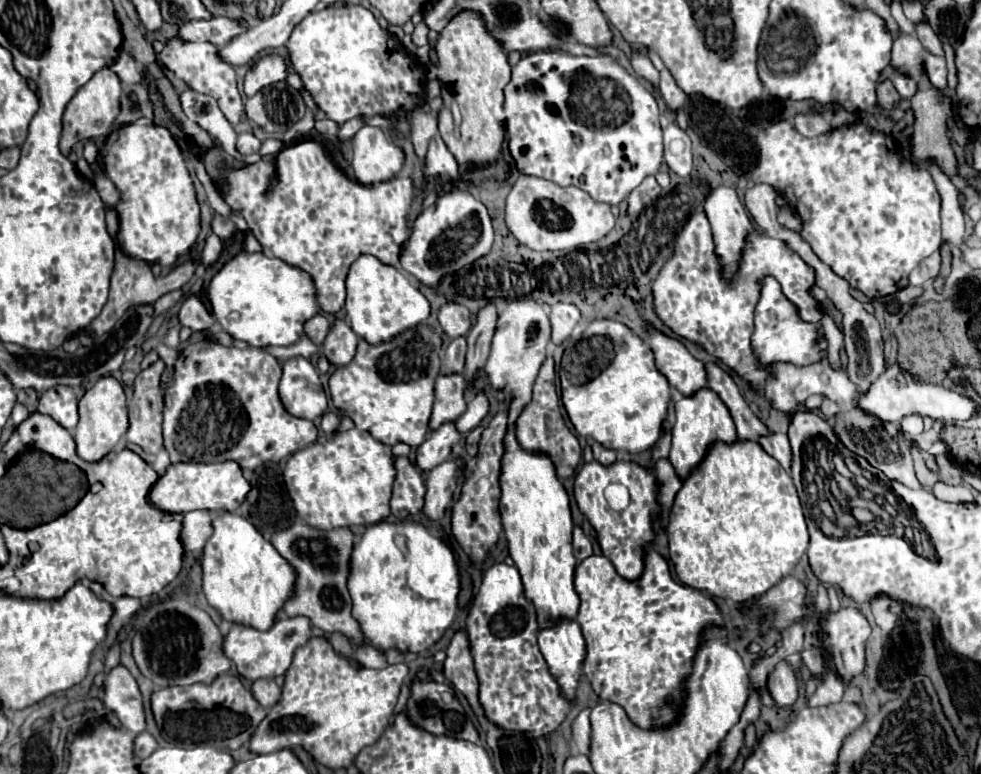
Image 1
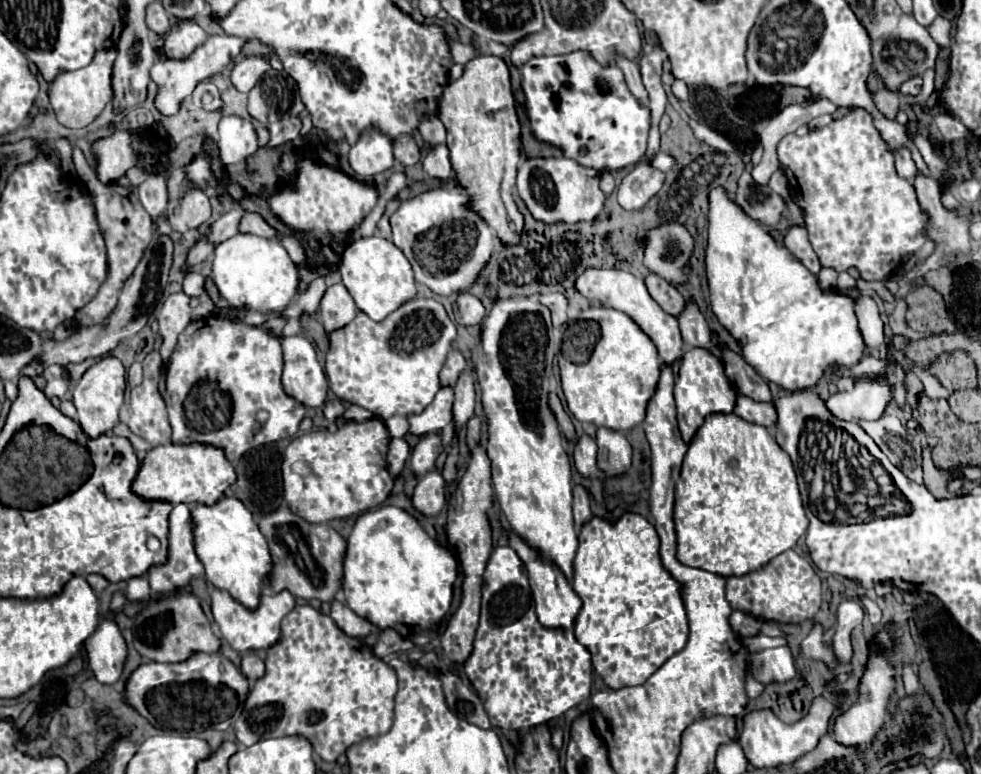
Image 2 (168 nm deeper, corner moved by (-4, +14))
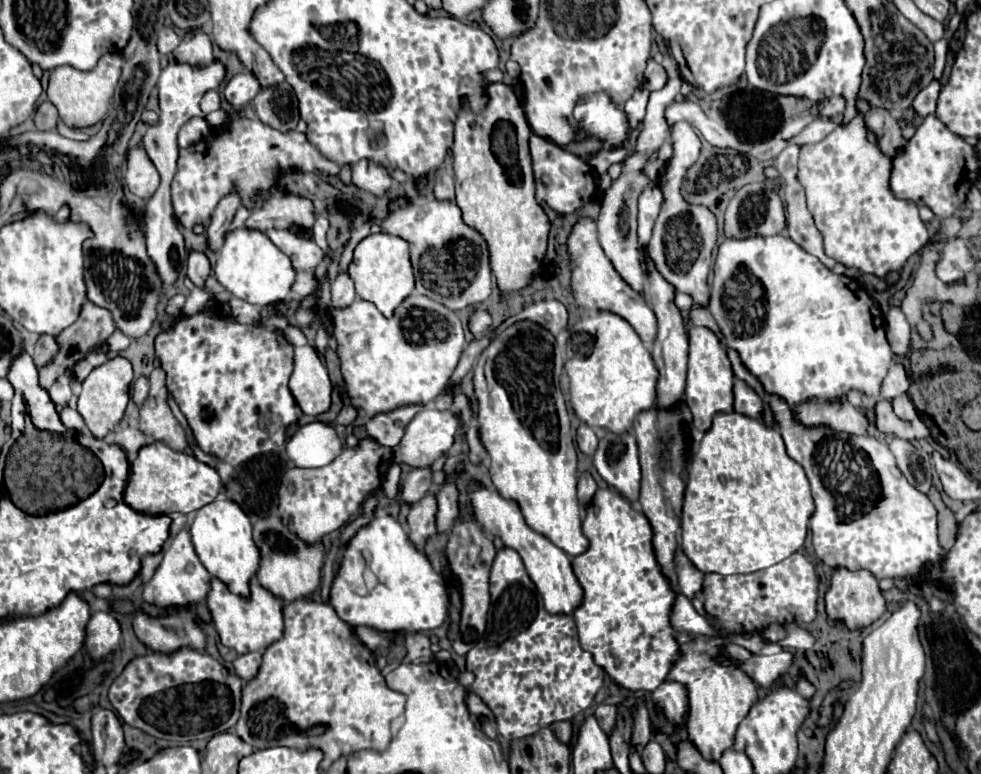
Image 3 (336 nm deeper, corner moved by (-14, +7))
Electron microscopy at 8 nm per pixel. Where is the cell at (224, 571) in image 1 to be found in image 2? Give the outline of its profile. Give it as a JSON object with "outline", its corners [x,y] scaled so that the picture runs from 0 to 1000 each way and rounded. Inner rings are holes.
{"outline":[[[226,642],[220,652],[198,652],[196,673],[200,714],[208,727],[212,753],[216,753],[220,761],[232,764],[243,779],[251,782],[251,787],[261,787],[267,758],[273,756],[279,727],[271,694],[267,694],[257,663],[247,652],[245,645]]]}

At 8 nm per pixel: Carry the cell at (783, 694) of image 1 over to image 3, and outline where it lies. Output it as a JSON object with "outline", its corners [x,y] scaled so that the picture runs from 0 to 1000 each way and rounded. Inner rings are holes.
{"outline":[[[797,840],[795,845],[787,848],[767,848],[765,853],[756,855],[754,863],[775,886],[785,886],[793,873],[797,873],[803,860],[807,858],[807,845]]]}

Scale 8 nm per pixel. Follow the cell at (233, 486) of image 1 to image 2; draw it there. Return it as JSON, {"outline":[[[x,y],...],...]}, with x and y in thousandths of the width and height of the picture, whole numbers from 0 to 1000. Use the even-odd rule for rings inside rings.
{"outline":[[[163,575],[155,580],[135,624],[135,632],[145,645],[161,645],[171,647],[175,652],[181,650],[208,650],[218,652],[228,642],[228,634],[241,624],[241,609],[226,580],[218,580],[216,575]]]}

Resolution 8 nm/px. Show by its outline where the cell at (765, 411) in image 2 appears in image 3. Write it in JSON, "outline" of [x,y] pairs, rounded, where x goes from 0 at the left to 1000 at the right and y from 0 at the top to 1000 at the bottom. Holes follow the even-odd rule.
{"outline":[[[750,488],[750,494],[748,494],[748,530],[754,535],[760,535],[765,540],[775,540],[777,530],[779,530],[777,514],[771,509],[769,501],[765,501],[754,488]]]}

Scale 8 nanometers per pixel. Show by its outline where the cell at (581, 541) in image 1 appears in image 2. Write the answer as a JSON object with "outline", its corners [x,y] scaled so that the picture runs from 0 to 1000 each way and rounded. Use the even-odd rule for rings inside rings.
{"outline":[[[593,627],[585,629],[585,678],[587,683],[593,683],[593,678],[597,678],[603,671],[603,660],[601,660],[601,645],[595,634]]]}

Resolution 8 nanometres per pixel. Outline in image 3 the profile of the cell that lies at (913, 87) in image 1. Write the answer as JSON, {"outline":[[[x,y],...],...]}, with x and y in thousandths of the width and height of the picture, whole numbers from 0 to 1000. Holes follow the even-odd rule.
{"outline":[[[950,103],[942,116],[936,119],[936,124],[932,127],[932,145],[936,150],[946,150],[954,145],[954,129],[956,129],[956,119],[959,116],[959,110],[956,103]]]}

